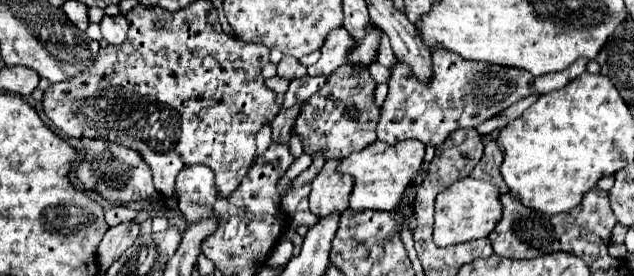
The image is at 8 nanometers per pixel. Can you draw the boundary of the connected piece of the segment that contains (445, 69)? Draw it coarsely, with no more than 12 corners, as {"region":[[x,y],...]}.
{"region":[[434,50],[422,86],[398,62],[378,140],[440,146],[440,132],[476,128],[528,94],[586,72],[558,74],[462,62]]}

